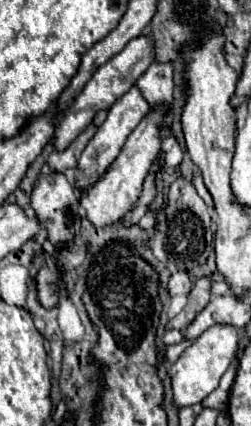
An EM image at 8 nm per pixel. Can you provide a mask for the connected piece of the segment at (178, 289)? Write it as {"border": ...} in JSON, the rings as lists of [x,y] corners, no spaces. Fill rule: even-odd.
{"border":[[[184,270],[174,272],[174,274],[170,276],[170,280],[168,280],[168,286],[166,286],[166,290],[168,290],[170,296],[188,294],[190,288],[192,288],[192,282],[190,282],[190,278],[188,278],[188,274],[186,274]]]}

